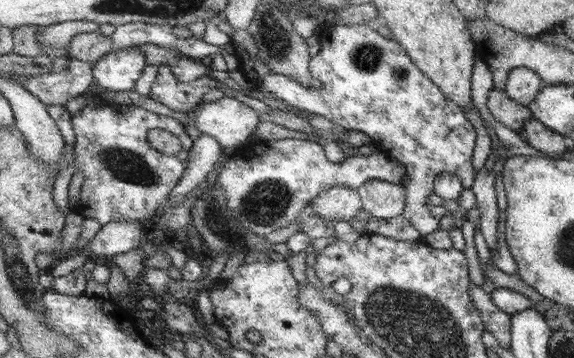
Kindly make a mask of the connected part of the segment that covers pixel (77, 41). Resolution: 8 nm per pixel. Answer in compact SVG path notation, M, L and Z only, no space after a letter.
M95 31L77 34L71 40L69 57L94 63L113 51L113 39L110 39L109 35L102 35L100 31Z

